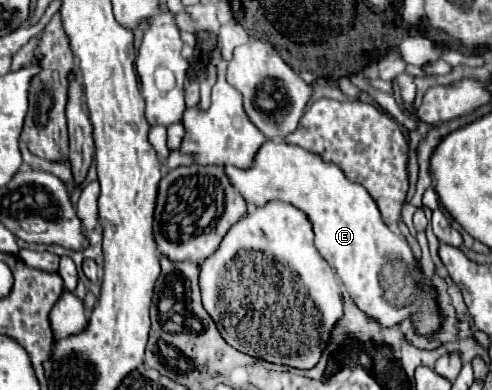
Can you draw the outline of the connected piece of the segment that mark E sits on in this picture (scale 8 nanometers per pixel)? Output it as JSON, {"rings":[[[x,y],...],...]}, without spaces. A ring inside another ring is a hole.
{"rings":[[[269,140],[267,144],[263,144],[263,148],[259,148],[259,156],[255,156],[253,168],[239,170],[225,166],[225,172],[233,188],[249,204],[265,206],[271,200],[281,200],[305,212],[315,228],[315,246],[343,282],[345,296],[353,300],[355,306],[379,326],[389,328],[409,318],[415,332],[425,338],[441,330],[443,314],[437,304],[437,290],[427,282],[425,274],[417,266],[409,244],[385,226],[381,212],[369,192],[361,184],[347,180],[339,166],[325,162],[319,154],[313,154],[299,146]],[[411,265],[415,265],[414,270]],[[389,282],[393,282],[391,288]],[[401,282],[407,294],[407,308],[403,308],[403,294],[399,294]],[[391,304],[397,308],[391,308]]]}

